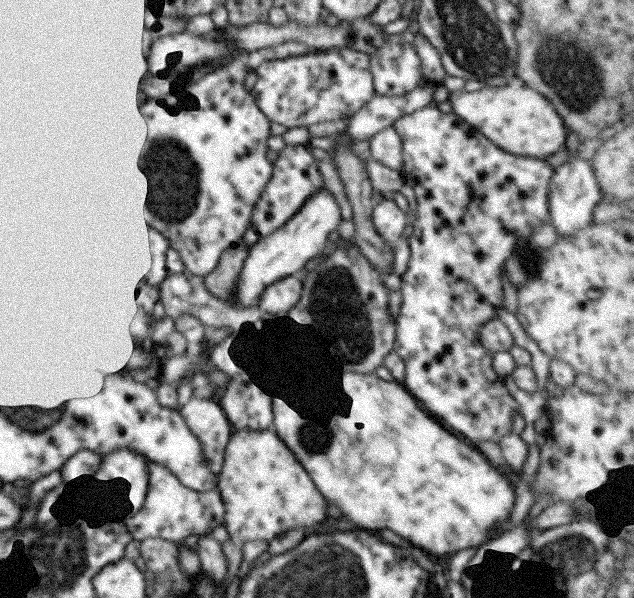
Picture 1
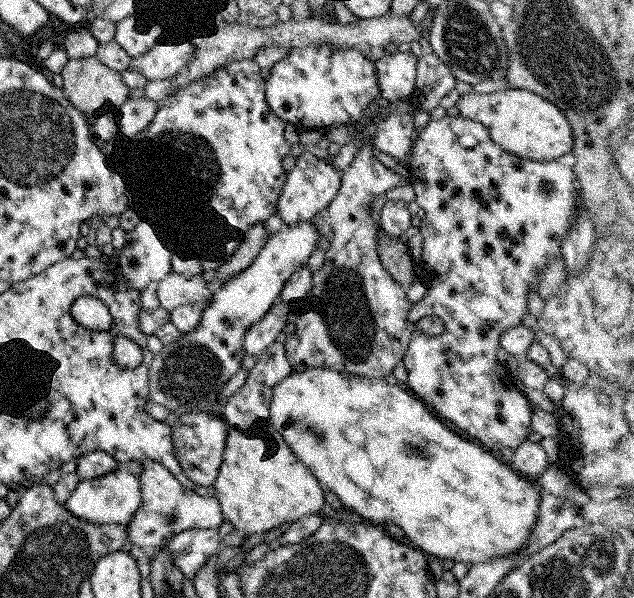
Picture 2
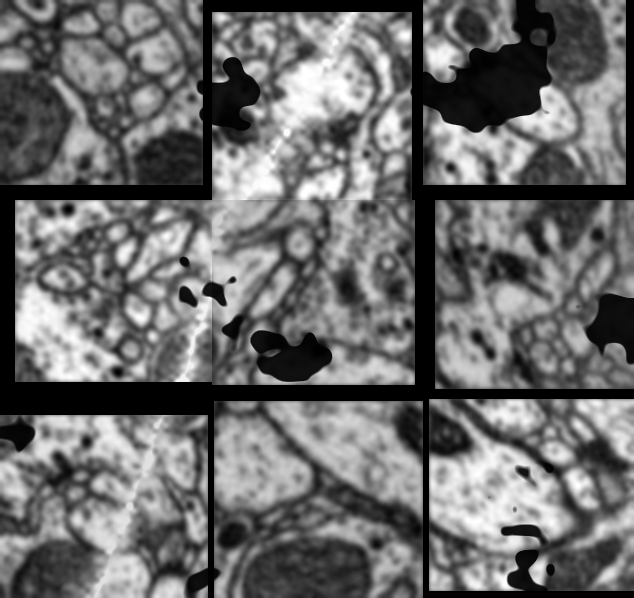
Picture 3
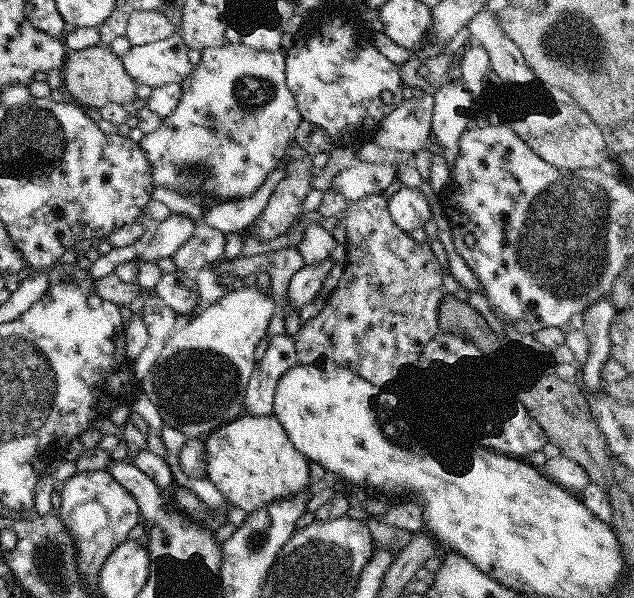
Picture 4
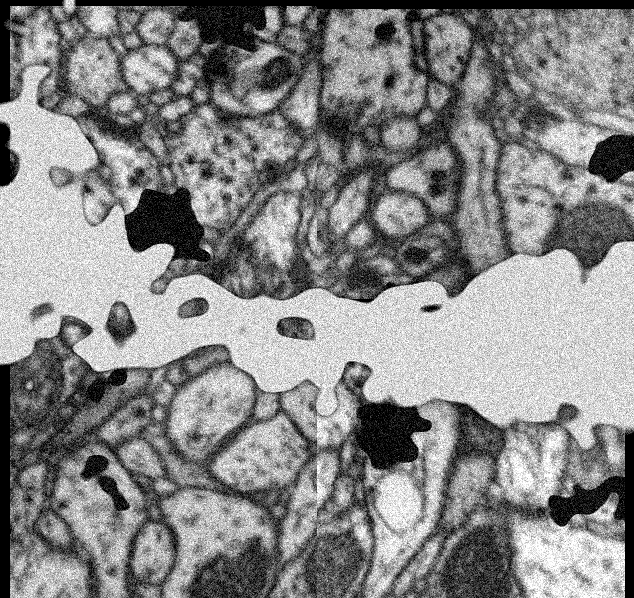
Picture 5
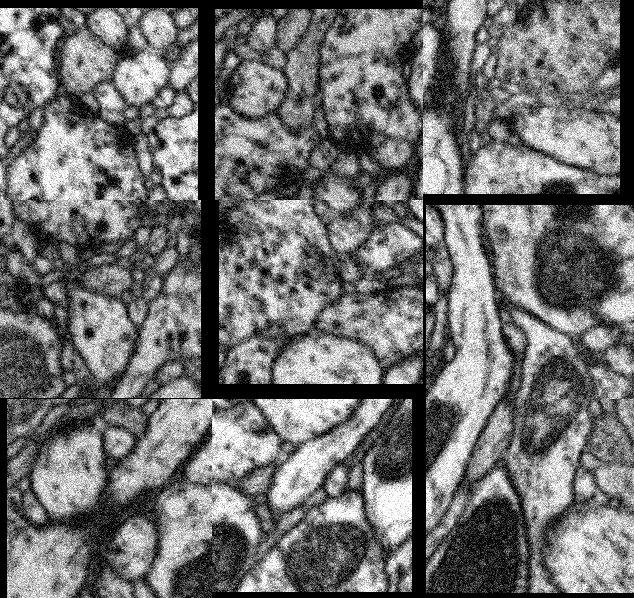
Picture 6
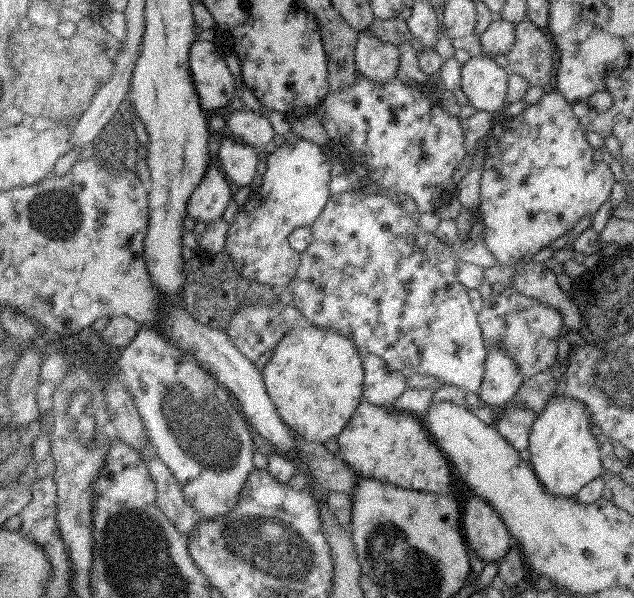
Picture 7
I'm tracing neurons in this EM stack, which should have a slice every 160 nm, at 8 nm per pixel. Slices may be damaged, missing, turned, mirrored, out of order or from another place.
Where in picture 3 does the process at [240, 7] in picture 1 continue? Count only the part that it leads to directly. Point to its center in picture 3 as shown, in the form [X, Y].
[259, 40]

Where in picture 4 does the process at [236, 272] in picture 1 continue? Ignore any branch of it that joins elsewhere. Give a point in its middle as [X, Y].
[286, 205]

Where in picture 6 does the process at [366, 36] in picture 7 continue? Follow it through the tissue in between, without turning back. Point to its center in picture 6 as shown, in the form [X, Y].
[261, 88]

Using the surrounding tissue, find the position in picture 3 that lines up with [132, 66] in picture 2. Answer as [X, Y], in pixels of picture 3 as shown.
[128, 54]

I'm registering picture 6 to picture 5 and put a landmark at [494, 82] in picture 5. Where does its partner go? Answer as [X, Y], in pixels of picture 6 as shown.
[466, 72]

